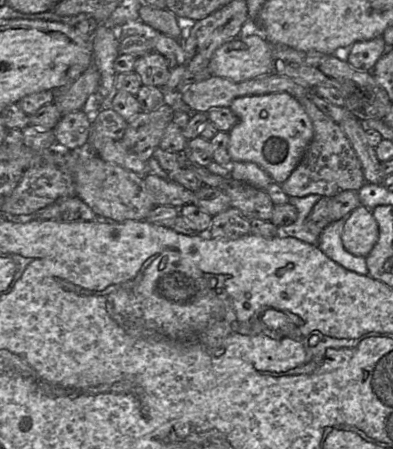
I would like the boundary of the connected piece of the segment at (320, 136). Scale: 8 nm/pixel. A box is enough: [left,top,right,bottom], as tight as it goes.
[280,98,366,197]

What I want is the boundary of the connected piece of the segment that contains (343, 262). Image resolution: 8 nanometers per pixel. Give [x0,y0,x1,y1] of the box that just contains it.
[317,216,368,275]

